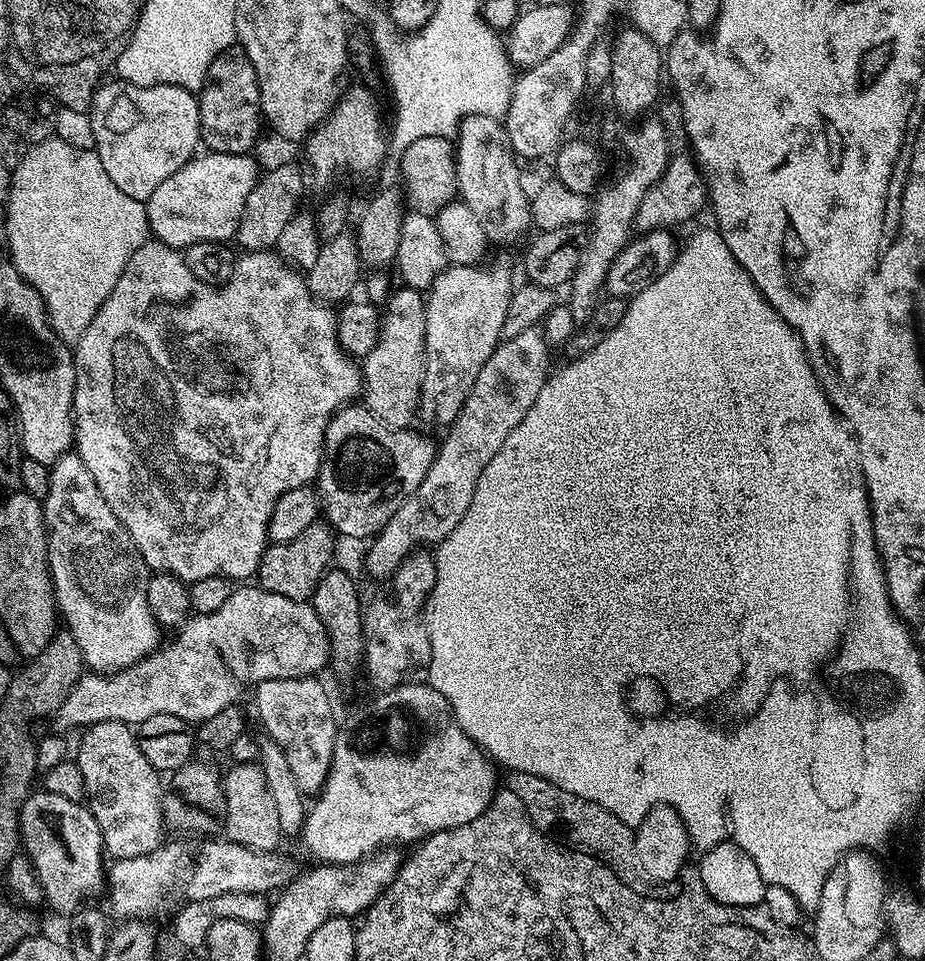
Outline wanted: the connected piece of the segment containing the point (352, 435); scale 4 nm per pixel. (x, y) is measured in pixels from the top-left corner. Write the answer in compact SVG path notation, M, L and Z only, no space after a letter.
M356 402L340 408L332 415L324 431L318 495L323 519L341 537L349 536L352 540L364 541L375 537L386 526L386 522L390 522L398 506L402 506L402 502L406 502L406 498L410 498L410 494L422 486L422 478L426 478L426 470L430 470L434 462L438 444L435 439L432 441L430 437L412 431L389 428L369 408Z

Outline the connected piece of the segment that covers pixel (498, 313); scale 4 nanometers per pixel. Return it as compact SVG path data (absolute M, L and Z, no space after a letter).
M504 256L490 260L445 266L427 289L419 423L447 426L455 422L470 386L474 386L474 378L478 378L478 370L486 366L486 358L494 354L501 341L502 322L506 320L506 306L510 306L514 287L512 264Z

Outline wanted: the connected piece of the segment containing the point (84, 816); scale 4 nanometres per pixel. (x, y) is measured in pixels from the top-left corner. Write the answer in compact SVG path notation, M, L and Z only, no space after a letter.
M45 790L33 791L20 811L20 839L23 851L32 861L44 887L47 907L50 906L54 911L61 912L64 918L71 917L72 913L87 901L84 900L87 896L94 895L99 888L101 891L102 881L106 876L104 839L91 810L81 801L71 801L70 798L64 798L61 794Z

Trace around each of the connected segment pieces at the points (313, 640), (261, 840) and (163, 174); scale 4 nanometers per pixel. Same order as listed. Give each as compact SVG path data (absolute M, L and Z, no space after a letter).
M237 587L226 598L226 603L214 614L193 615L180 625L172 644L165 643L145 660L134 666L121 668L111 674L85 674L70 690L62 706L54 714L60 728L83 730L98 722L122 722L139 726L154 714L174 714L174 718L187 720L196 726L214 718L214 714L231 709L232 704L244 691L262 683L263 680L289 680L303 676L315 677L330 664L328 635L308 600L291 600L282 594L268 592L265 588Z
M259 763L255 764L232 764L229 772L225 771L222 776L224 785L224 826L223 831L227 839L235 844L241 844L247 848L253 848L256 852L270 852L279 849L282 841L278 814L274 810L274 798L270 798L270 786L266 780L266 774L261 770Z
M119 78L110 80L101 83L92 96L94 151L122 194L147 202L170 174L178 174L197 155L202 144L200 101L197 93L182 86L134 86Z

